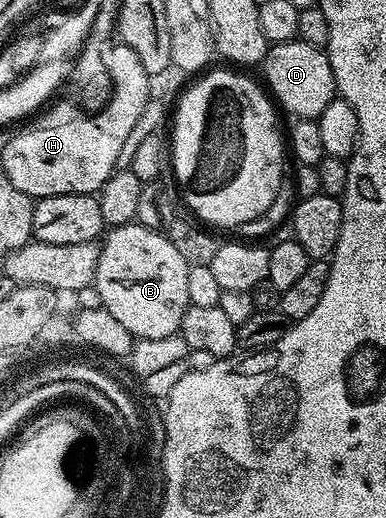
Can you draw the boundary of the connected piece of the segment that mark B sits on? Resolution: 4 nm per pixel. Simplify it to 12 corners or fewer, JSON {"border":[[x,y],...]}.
{"border":[[134,223],[100,242],[102,306],[134,338],[180,330],[190,265]]}

